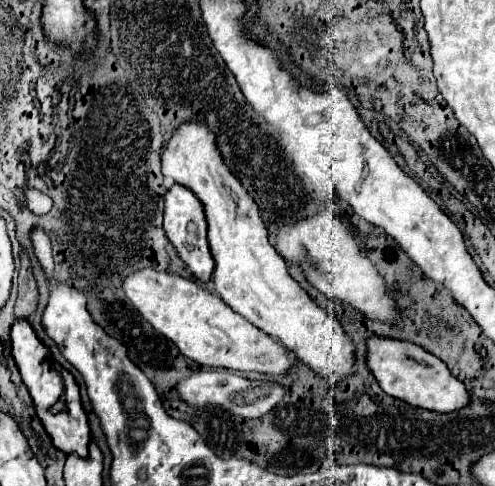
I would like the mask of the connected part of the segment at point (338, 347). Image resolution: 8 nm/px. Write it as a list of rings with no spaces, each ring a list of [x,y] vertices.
[[[183,124],[161,154],[163,174],[187,186],[203,202],[209,224],[209,246],[215,260],[215,292],[235,312],[265,334],[281,340],[299,360],[307,362],[329,382],[339,382],[353,372],[353,344],[339,320],[325,314],[309,294],[289,276],[285,260],[269,242],[265,224],[259,224],[259,208],[241,182],[229,172],[215,146],[215,136],[201,124]]]

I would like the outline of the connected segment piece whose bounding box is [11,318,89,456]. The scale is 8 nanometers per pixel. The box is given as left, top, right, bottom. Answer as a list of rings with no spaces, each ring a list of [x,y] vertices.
[[[17,318],[11,326],[11,346],[13,360],[21,372],[21,378],[35,402],[37,416],[41,418],[45,430],[51,434],[53,444],[63,452],[75,452],[79,456],[87,456],[89,444],[89,424],[87,414],[81,406],[81,394],[75,378],[67,370],[59,370],[57,362],[49,358],[49,348],[37,338],[31,322],[27,318]]]

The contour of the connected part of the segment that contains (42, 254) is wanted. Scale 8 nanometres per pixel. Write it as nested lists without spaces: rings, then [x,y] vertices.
[[[35,228],[35,230],[31,232],[31,238],[33,238],[35,254],[37,254],[37,258],[41,260],[43,268],[45,268],[45,272],[47,272],[47,278],[49,278],[49,276],[51,276],[51,272],[53,272],[53,258],[51,258],[51,242],[49,242],[47,234],[45,234],[43,230],[39,230],[39,228]]]

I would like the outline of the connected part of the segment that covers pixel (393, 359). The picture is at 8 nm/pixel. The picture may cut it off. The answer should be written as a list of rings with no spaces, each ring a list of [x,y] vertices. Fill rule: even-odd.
[[[367,334],[365,344],[367,344],[367,356],[365,356],[367,368],[379,382],[381,390],[387,392],[389,396],[435,412],[453,412],[467,404],[469,398],[465,386],[451,376],[447,366],[437,356],[429,354],[421,346],[407,340],[383,338],[377,334]]]

